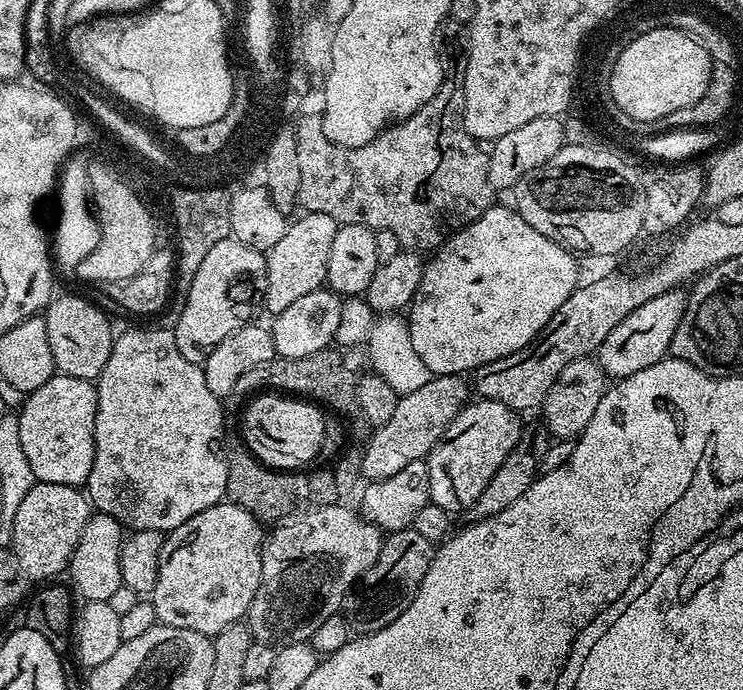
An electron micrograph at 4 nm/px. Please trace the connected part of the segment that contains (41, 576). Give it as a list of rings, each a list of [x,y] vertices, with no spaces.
[[[37,482],[32,487],[30,494],[22,498],[18,514],[14,514],[11,547],[29,581],[48,582],[67,569],[74,554],[74,546],[78,546],[78,538],[82,538],[82,526],[86,526],[89,515],[90,501],[80,488],[58,486],[54,482]]]

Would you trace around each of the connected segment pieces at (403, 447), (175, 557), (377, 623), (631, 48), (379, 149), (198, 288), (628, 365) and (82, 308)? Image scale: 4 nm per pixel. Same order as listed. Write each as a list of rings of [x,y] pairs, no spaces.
[[[463,375],[433,376],[426,386],[419,390],[410,390],[410,394],[400,396],[398,406],[394,406],[394,414],[390,422],[386,422],[371,434],[372,441],[362,448],[362,476],[371,482],[390,478],[390,474],[398,474],[410,466],[410,462],[423,460],[428,451],[442,438],[442,434],[450,426],[450,422],[462,411],[470,400],[470,384]]]
[[[221,502],[202,510],[202,514],[194,514],[194,518],[167,533],[162,546],[158,582],[150,593],[157,621],[211,637],[226,626],[243,621],[262,578],[262,550],[266,532],[260,528],[263,528],[261,521],[254,514],[237,504]]]
[[[411,527],[391,533],[384,541],[376,564],[357,580],[344,601],[342,615],[348,619],[353,633],[363,634],[390,626],[390,622],[394,622],[394,618],[414,602],[414,594],[418,594],[418,586],[422,586],[422,578],[426,578],[426,570],[430,570],[430,562],[435,556],[433,544],[426,542],[426,538]]]
[[[665,26],[633,37],[621,50],[616,65],[613,68],[611,65],[606,80],[612,99],[630,118],[639,121],[663,118],[698,102],[706,93],[713,61],[692,36]]]
[[[449,86],[440,87],[438,94],[434,98],[430,98],[430,102],[426,102],[426,106],[419,108],[413,116],[408,116],[404,120],[393,123],[391,126],[385,128],[383,132],[379,132],[373,140],[366,142],[366,146],[358,146],[357,148],[347,148],[346,146],[338,146],[334,142],[330,142],[330,138],[326,138],[326,134],[324,133],[323,115],[313,115],[310,123],[304,124],[304,128],[312,128],[312,132],[300,131],[296,136],[296,141],[298,142],[299,207],[303,209],[304,212],[330,214],[330,218],[334,218],[337,225],[357,224],[358,226],[366,226],[373,230],[377,228],[389,228],[390,230],[394,230],[394,234],[398,234],[400,243],[405,249],[415,250],[421,254],[439,248],[453,232],[477,220],[487,208],[493,207],[494,204],[494,200],[492,200],[494,190],[488,181],[488,158],[485,149],[480,149],[483,147],[469,134],[464,125],[463,87],[448,87]]]
[[[230,235],[217,242],[206,253],[206,258],[198,262],[194,282],[190,282],[190,294],[186,294],[182,318],[178,318],[174,329],[178,351],[186,362],[203,365],[210,350],[214,350],[222,338],[253,323],[256,307],[259,309],[264,302],[267,261],[265,253],[246,246],[246,242],[238,242]]]
[[[672,288],[666,294],[658,294],[658,298],[650,298],[650,302],[642,302],[638,310],[626,314],[598,349],[598,363],[605,377],[624,380],[630,374],[638,374],[638,370],[646,370],[646,366],[654,366],[654,362],[665,359],[669,355],[674,338],[674,330],[678,330],[678,322],[682,322],[682,314],[686,296],[680,288]]]
[[[57,295],[43,313],[43,318],[46,334],[50,338],[50,354],[54,354],[56,372],[93,382],[99,380],[106,366],[106,358],[110,358],[114,339],[107,314],[84,296]]]

